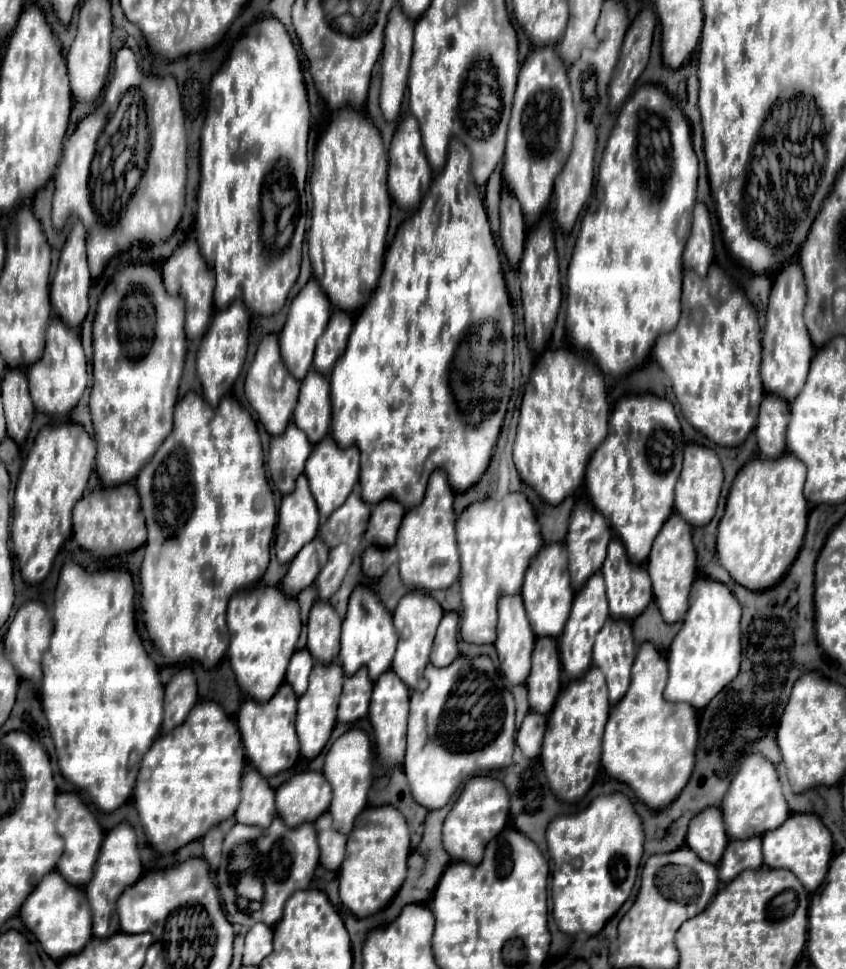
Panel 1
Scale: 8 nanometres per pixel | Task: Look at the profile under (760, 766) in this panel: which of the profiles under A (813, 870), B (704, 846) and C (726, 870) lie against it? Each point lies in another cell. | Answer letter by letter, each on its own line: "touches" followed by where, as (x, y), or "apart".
A: touches (778, 825)
B: touches (723, 822)
C: touches (745, 838)

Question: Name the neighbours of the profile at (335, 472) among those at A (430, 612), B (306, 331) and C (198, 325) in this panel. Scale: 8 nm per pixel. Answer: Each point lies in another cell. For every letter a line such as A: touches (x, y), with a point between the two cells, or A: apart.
A: apart
B: apart
C: apart

